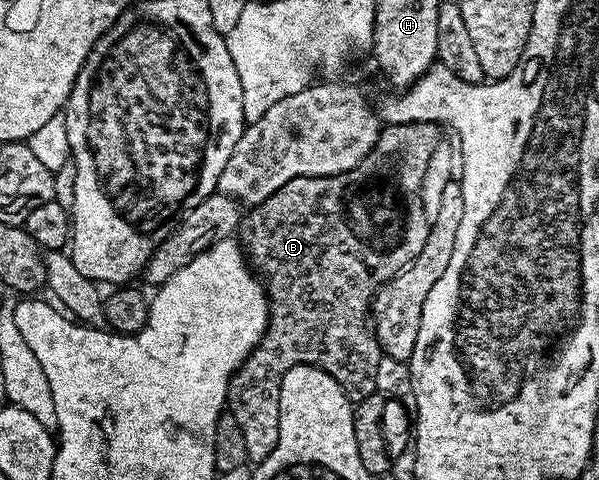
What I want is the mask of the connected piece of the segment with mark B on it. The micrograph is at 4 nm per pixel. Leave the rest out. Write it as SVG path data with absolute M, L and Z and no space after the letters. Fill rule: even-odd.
M413 121L403 125L387 124L379 133L370 154L356 167L331 177L292 179L292 183L284 183L284 187L280 187L280 191L268 195L268 199L264 199L247 212L250 213L247 217L245 214L241 218L240 244L249 264L264 278L266 295L270 299L270 317L266 322L266 331L261 334L256 348L250 350L250 356L239 367L238 372L230 378L230 386L226 392L228 412L234 416L236 423L240 423L240 431L244 431L244 447L248 447L248 458L251 462L257 463L268 459L268 455L272 455L272 451L276 447L280 435L280 383L293 365L315 365L325 373L330 373L332 379L336 379L336 383L340 383L340 387L354 403L363 401L368 395L376 392L376 367L380 367L380 359L384 354L382 348L378 346L377 337L371 332L372 302L378 290L386 282L395 277L407 265L410 265L412 259L416 259L416 255L420 255L420 250L424 248L424 243L428 239L431 218L426 216L422 206L422 184L424 183L424 171L428 171L428 159L432 159L432 151L436 151L438 142L443 140L444 133L441 131L443 132L433 121Z

